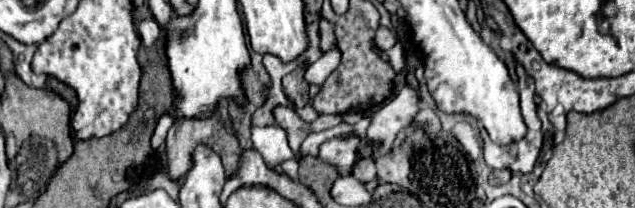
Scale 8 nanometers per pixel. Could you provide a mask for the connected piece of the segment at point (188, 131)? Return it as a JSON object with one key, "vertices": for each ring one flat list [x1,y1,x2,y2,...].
{"vertices":[[219,112,211,118,205,118,205,120,175,120,175,124,171,126,169,134,167,134,167,170,169,170,169,178,171,180,181,180,185,178,185,174,189,172,189,166,193,166,193,150,199,146,199,144,205,144,209,146,213,152,219,154,223,166,225,166,225,174,227,178,231,178,235,172,237,172,237,166,239,166,239,158,241,158,241,146,239,146,239,140,235,134,227,132,223,122,219,120]]}

